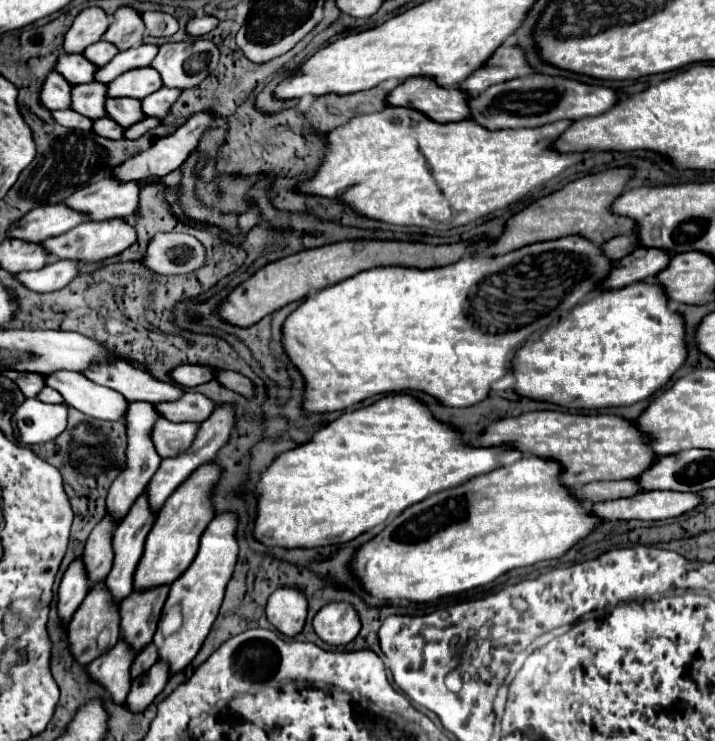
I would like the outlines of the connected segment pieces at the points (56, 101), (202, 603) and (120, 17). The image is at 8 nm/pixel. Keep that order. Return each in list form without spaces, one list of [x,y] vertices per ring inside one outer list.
[[[52,72],[46,78],[40,100],[48,110],[68,110],[70,108],[70,88],[74,86],[66,82],[64,76],[60,76],[58,72]]]
[[[234,512],[218,514],[208,524],[208,528],[204,530],[204,534],[200,538],[200,550],[198,550],[194,562],[188,566],[188,570],[178,580],[174,580],[170,584],[170,594],[168,594],[166,604],[164,604],[164,612],[170,606],[180,604],[184,620],[182,620],[182,626],[170,636],[164,636],[162,630],[156,630],[154,644],[158,646],[158,656],[170,664],[172,674],[184,670],[192,662],[192,658],[200,650],[204,638],[208,636],[212,622],[218,616],[220,604],[224,600],[226,584],[230,582],[234,566],[238,562],[240,546],[236,540],[236,530],[238,530],[238,516]]]
[[[120,6],[112,14],[112,22],[104,32],[104,40],[118,46],[118,50],[128,50],[132,46],[142,44],[144,24],[142,14],[136,12],[132,6]]]

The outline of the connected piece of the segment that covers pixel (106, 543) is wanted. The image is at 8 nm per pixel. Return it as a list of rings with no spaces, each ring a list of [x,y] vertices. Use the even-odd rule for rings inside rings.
[[[106,516],[94,526],[94,530],[90,532],[88,540],[86,540],[86,548],[84,548],[84,564],[86,564],[86,572],[90,578],[90,584],[102,582],[110,568],[112,568],[112,560],[114,560],[114,550],[112,550],[112,532],[118,526],[116,520],[112,520],[112,516]]]

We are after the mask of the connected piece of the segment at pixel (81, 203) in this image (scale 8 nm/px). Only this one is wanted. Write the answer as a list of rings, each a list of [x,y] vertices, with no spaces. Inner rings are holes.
[[[108,178],[86,188],[80,188],[70,198],[66,206],[86,212],[88,220],[108,220],[108,218],[126,218],[138,210],[140,192],[144,182],[122,182],[118,178]]]

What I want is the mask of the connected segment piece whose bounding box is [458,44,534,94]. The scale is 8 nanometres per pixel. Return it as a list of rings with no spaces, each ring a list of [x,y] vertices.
[[[504,44],[502,48],[498,48],[498,52],[494,52],[486,66],[482,66],[468,80],[458,84],[458,88],[464,88],[470,94],[478,94],[490,88],[490,84],[500,84],[502,80],[514,80],[514,76],[528,74],[534,74],[534,68],[528,64],[526,52],[520,46]]]

